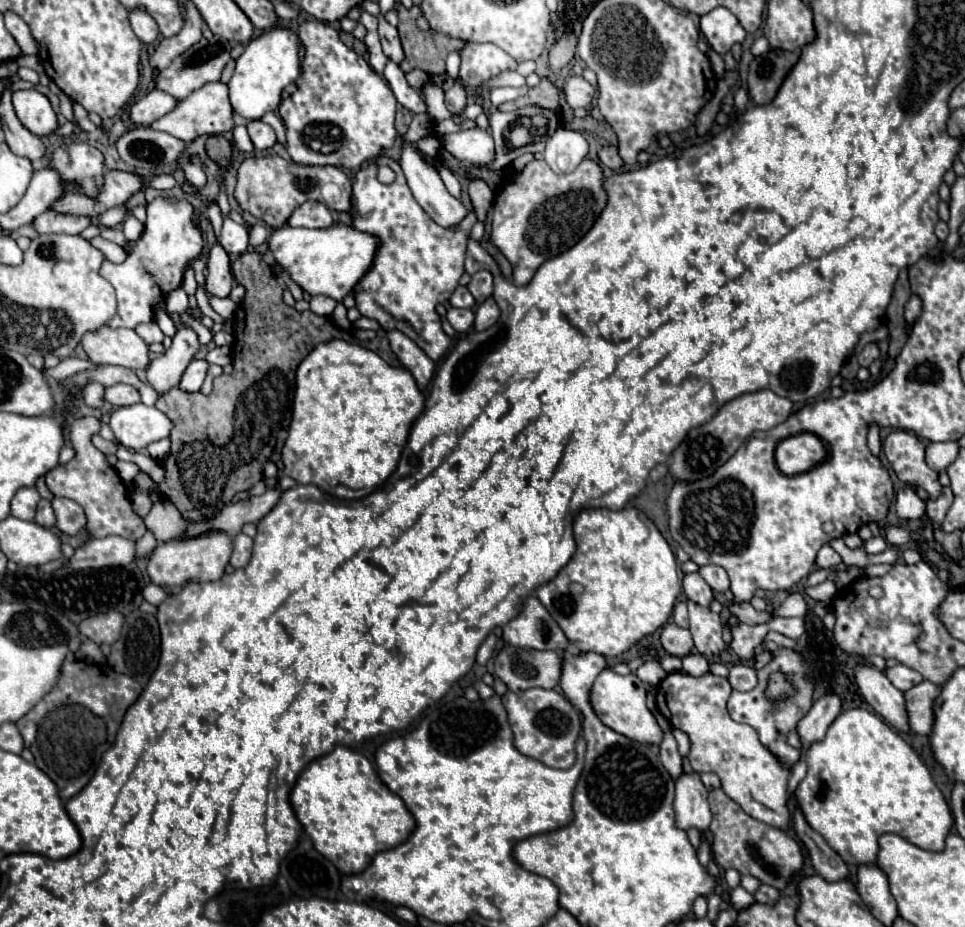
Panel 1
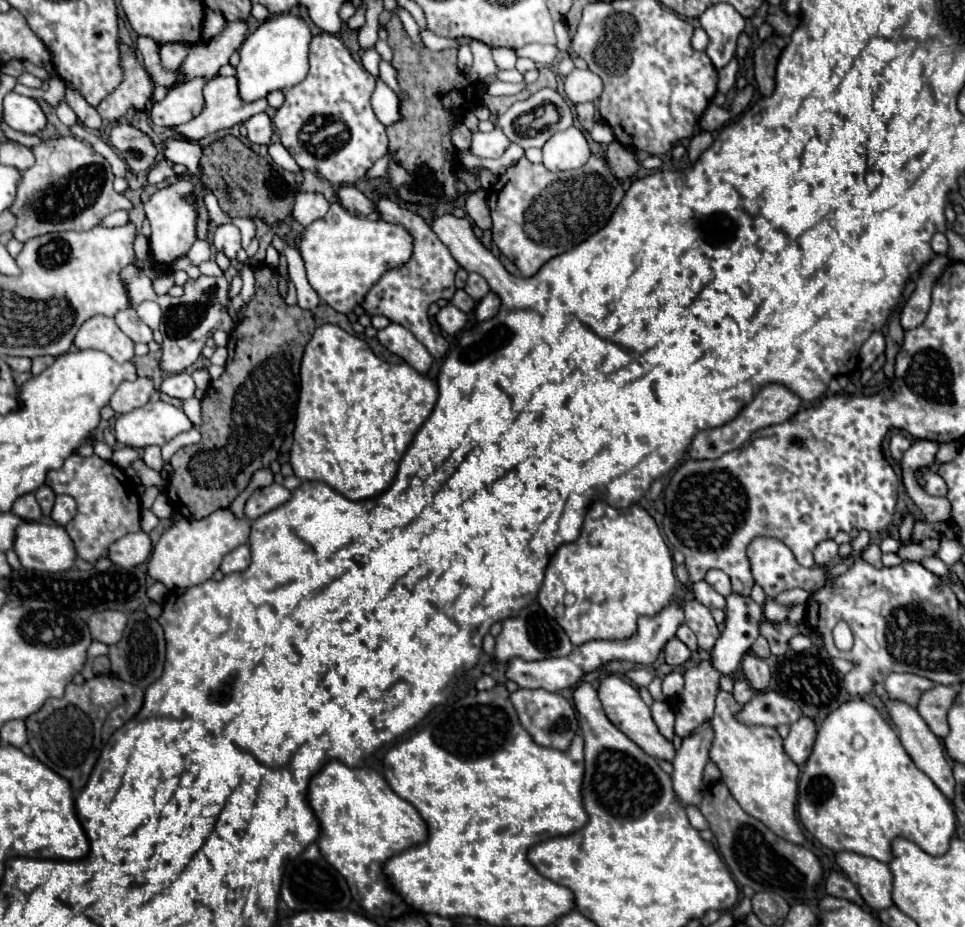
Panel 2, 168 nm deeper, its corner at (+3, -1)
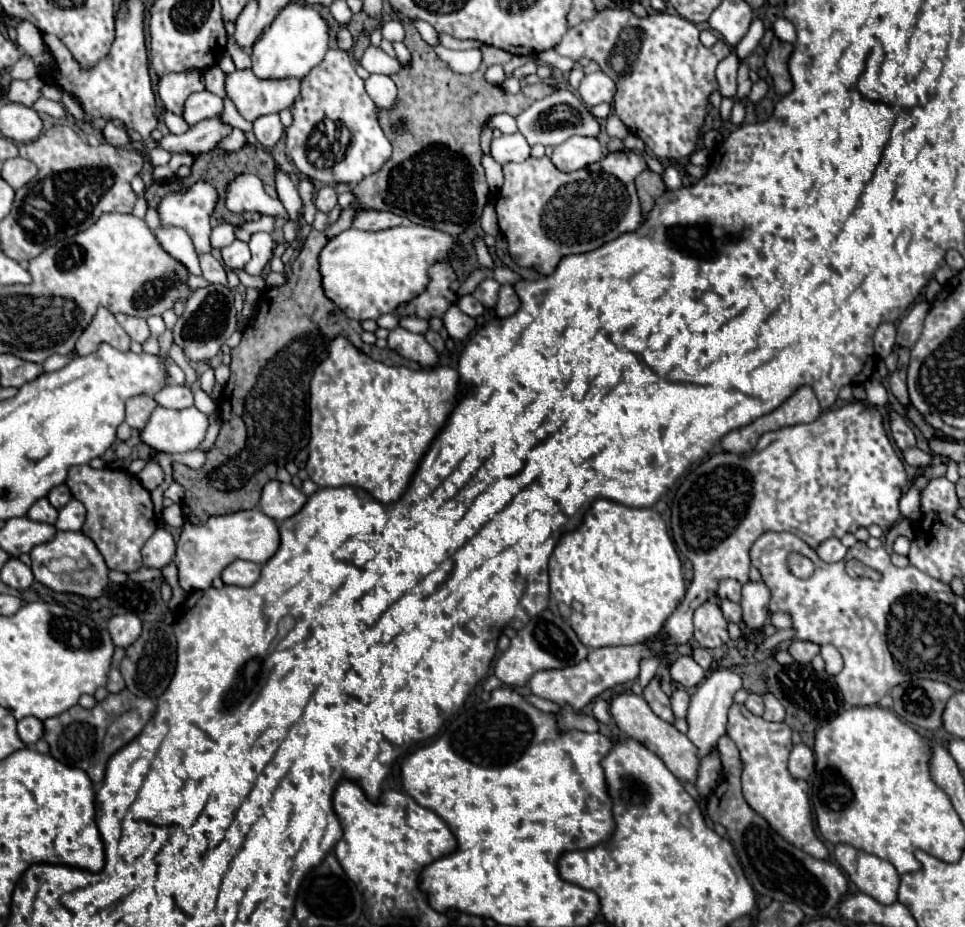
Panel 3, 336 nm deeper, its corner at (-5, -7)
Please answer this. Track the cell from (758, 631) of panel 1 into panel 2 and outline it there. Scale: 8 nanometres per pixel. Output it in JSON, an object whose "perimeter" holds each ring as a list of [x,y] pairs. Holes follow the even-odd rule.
{"perimeter":[[[746,654],[744,660],[742,660],[742,670],[744,670],[744,676],[748,678],[750,686],[756,692],[762,692],[762,690],[768,688],[770,670],[768,670],[768,664],[764,660],[754,660],[752,654]]]}

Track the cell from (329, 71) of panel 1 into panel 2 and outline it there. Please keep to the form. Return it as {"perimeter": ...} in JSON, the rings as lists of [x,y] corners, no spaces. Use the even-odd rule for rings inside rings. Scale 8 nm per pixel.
{"perimeter":[[[322,32],[312,38],[308,76],[300,84],[282,90],[284,104],[274,116],[282,146],[302,170],[316,172],[332,184],[354,184],[386,154],[386,128],[370,106],[374,84],[376,78],[352,58],[336,36]]]}

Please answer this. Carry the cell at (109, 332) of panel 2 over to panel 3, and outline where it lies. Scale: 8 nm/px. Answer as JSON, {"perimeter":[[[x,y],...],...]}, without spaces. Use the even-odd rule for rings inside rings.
{"perimeter":[[[100,308],[96,312],[96,318],[92,318],[88,328],[78,338],[76,352],[80,356],[88,356],[88,354],[96,352],[98,346],[104,342],[114,346],[120,352],[130,350],[130,336],[122,330],[122,326],[116,322],[116,318],[106,308]]]}

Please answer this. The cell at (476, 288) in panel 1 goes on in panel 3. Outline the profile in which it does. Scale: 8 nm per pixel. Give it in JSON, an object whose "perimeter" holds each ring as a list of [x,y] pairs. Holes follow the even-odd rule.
{"perimeter":[[[486,278],[486,280],[482,280],[476,286],[476,290],[472,292],[472,296],[476,300],[480,300],[486,308],[494,308],[496,302],[498,302],[498,290],[500,290],[500,284],[496,280],[492,280],[492,278]]]}

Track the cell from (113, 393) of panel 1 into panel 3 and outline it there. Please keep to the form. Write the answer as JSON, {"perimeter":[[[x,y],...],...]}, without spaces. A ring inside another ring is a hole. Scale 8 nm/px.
{"perimeter":[[[146,394],[128,398],[128,402],[126,402],[126,422],[128,422],[128,426],[134,428],[134,430],[142,430],[144,424],[148,422],[150,412],[156,406],[158,406],[158,402],[152,396],[146,396]]]}

